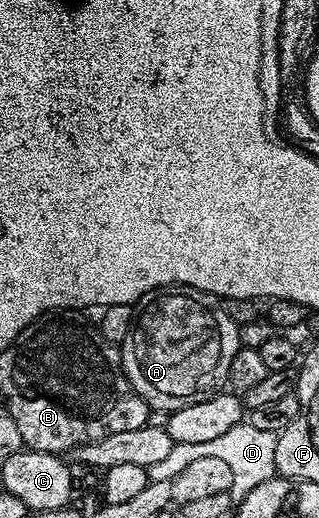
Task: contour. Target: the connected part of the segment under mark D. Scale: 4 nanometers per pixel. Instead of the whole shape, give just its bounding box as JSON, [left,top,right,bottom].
[147,421,278,500]

